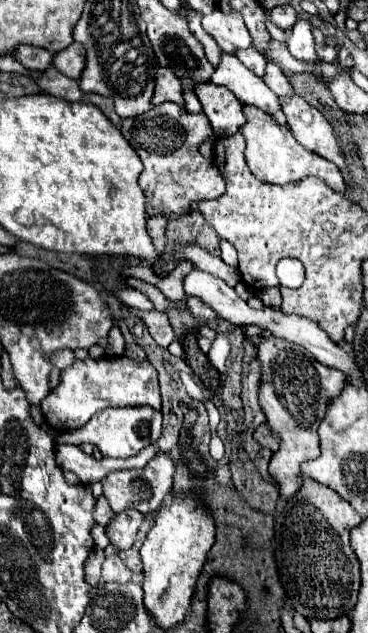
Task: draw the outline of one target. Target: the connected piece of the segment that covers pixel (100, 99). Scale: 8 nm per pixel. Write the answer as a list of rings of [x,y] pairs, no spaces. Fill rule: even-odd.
[[[89,94],[89,102],[93,102],[95,106],[99,106],[103,110],[103,114],[119,128],[121,126],[121,118],[115,114],[113,110],[113,100],[109,96],[99,96],[99,94]]]

